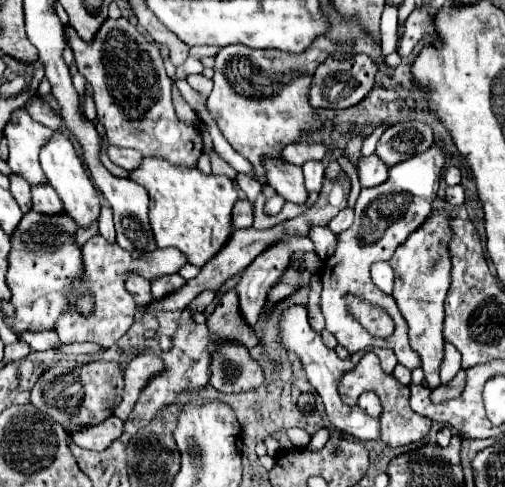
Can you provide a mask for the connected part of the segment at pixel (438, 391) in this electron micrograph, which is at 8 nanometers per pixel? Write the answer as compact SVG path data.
M459 370L457 376L449 382L449 384L441 384L437 386L435 390L431 390L431 402L445 402L445 400L451 400L451 398L457 398L461 392L463 392L463 386L465 386L465 370Z

